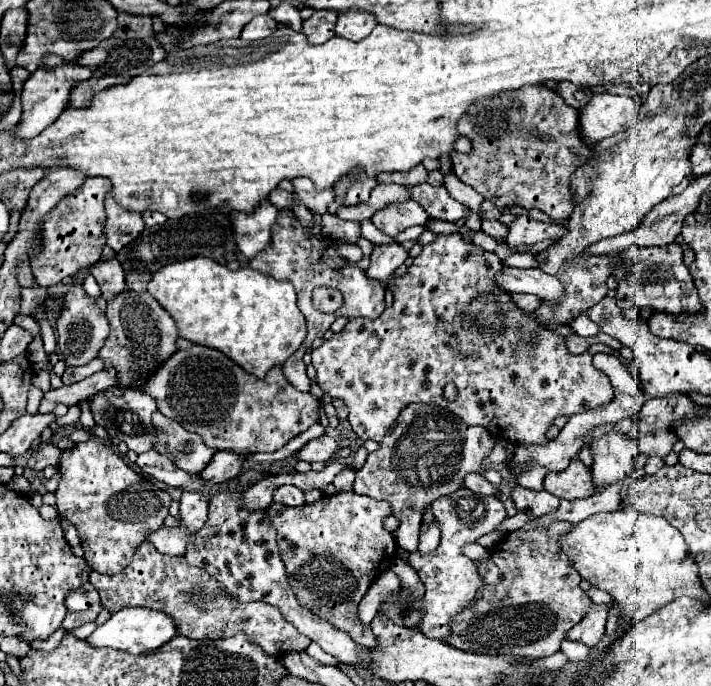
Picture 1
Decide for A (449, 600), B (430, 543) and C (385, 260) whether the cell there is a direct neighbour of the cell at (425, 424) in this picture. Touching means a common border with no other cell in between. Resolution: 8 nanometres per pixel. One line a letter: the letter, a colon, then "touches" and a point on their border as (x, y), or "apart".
A: touches (446, 495)
B: touches (418, 536)
C: apart

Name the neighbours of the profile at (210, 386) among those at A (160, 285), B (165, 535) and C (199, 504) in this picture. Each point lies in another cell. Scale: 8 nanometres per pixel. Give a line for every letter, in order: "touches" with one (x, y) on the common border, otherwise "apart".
A: touches (236, 361)
B: apart
C: apart

